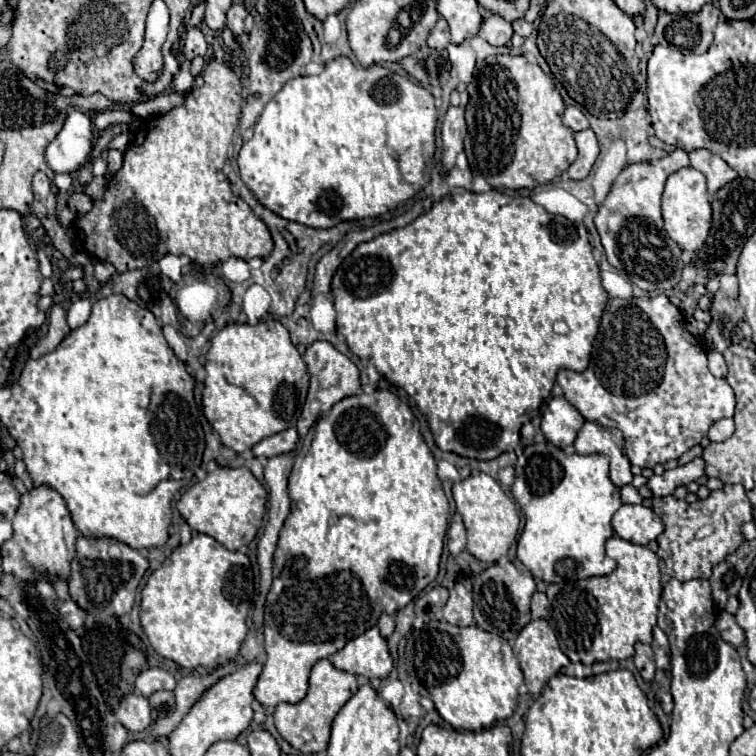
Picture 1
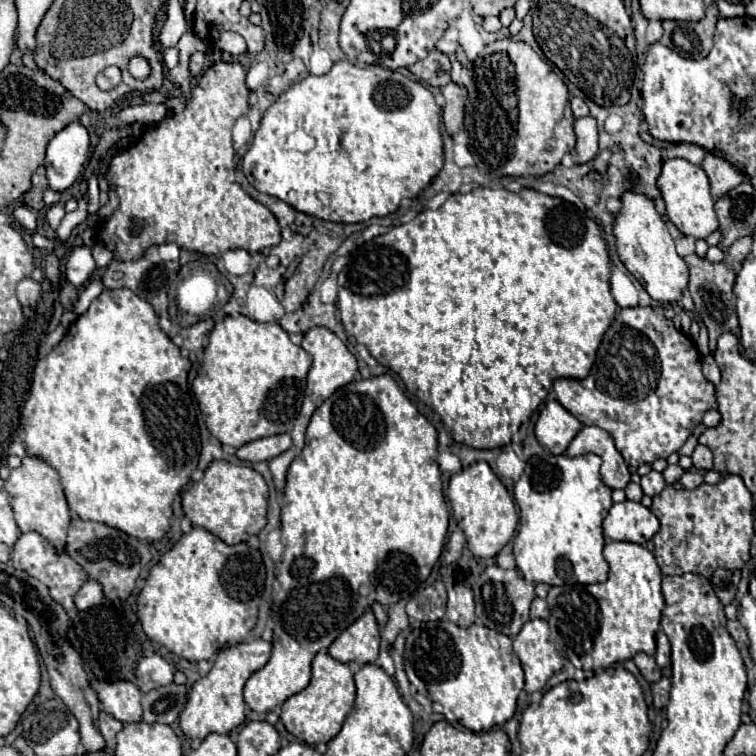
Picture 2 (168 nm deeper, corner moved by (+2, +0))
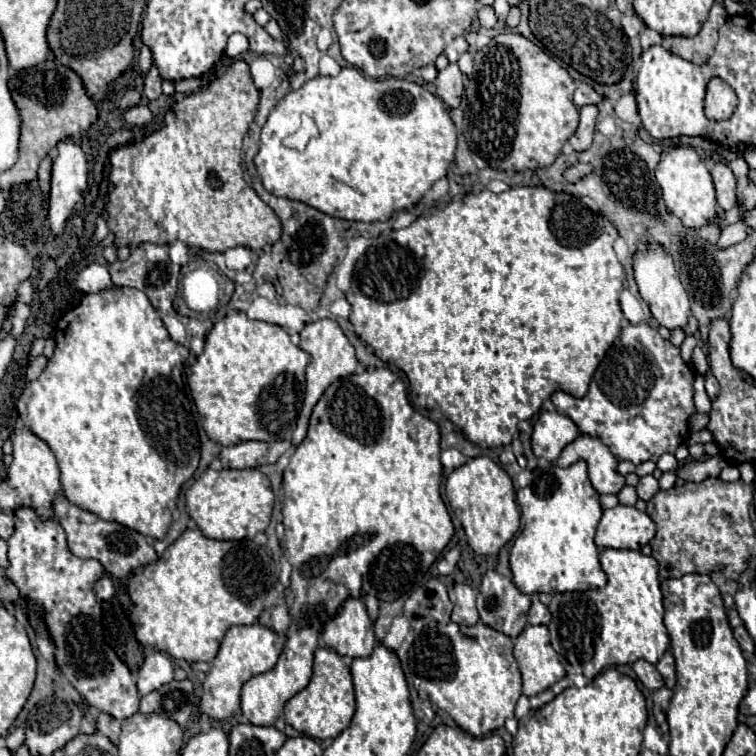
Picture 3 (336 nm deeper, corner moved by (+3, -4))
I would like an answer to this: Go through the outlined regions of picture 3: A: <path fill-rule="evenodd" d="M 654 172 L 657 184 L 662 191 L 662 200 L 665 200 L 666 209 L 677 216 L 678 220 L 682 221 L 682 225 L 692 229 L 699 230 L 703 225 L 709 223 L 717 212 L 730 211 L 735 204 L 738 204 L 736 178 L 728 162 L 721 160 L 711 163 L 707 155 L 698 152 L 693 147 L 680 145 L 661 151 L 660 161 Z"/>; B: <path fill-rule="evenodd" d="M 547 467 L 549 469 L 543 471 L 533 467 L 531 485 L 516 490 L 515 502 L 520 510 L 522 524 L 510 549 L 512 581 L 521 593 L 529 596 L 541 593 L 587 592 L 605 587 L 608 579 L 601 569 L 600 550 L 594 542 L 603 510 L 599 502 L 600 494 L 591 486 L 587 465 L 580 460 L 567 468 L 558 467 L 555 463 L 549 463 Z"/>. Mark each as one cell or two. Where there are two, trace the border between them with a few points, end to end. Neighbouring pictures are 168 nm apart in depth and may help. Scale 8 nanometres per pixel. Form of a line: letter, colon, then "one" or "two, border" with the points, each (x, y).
A: two, border (711, 163), (709, 172), (715, 190), (716, 203), (721, 210)
B: one

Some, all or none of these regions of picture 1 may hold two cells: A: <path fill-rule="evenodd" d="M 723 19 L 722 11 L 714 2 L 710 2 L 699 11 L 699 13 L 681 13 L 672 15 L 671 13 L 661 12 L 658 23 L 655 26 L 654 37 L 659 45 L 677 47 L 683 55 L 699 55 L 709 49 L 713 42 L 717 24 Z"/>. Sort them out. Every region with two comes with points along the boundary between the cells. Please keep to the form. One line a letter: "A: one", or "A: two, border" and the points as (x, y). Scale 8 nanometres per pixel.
A: one

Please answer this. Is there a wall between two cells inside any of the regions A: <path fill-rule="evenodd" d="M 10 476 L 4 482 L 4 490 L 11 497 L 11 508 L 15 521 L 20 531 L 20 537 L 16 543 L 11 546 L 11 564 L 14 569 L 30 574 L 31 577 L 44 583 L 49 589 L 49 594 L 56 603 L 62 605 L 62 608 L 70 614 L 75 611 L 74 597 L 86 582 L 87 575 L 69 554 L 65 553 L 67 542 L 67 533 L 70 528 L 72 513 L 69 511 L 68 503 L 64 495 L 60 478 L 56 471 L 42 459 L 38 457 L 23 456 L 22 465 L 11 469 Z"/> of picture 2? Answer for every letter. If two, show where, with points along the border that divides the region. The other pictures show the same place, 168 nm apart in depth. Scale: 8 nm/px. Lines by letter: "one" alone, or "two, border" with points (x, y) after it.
A: two, border (20, 534), (26, 531), (35, 531), (58, 553), (64, 552)

